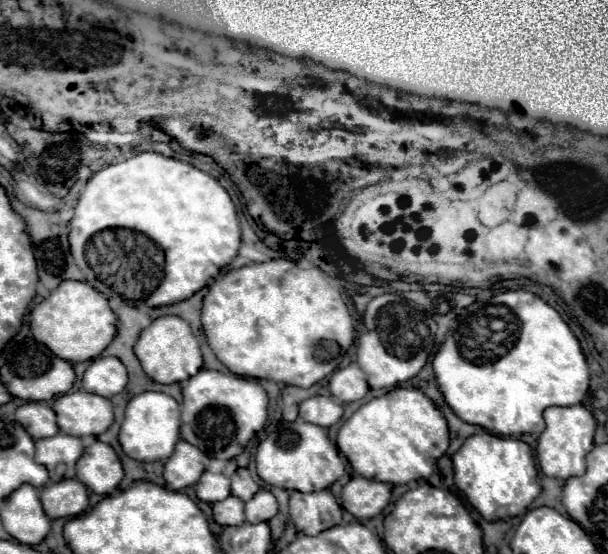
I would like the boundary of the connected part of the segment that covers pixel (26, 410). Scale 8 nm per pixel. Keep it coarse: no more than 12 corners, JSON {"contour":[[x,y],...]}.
{"contour":[[24,403],[16,421],[34,439],[58,433],[48,403]]}

